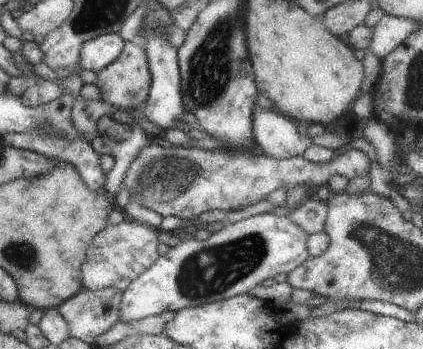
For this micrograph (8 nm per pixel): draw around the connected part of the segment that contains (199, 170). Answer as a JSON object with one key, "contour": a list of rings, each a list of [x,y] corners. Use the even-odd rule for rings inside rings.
{"contour":[[[165,138],[155,140],[153,143],[147,141],[144,147],[139,149],[135,158],[129,163],[123,175],[120,189],[127,189],[129,192],[128,201],[141,205],[143,209],[155,211],[157,215],[165,217],[175,215],[181,219],[196,223],[199,215],[209,210],[235,210],[239,207],[245,208],[247,205],[254,204],[263,200],[271,191],[283,187],[285,190],[304,185],[309,191],[316,190],[321,185],[326,185],[331,175],[341,175],[348,180],[353,177],[366,176],[371,167],[371,161],[365,153],[357,149],[349,149],[346,153],[335,154],[330,161],[314,164],[303,159],[301,156],[283,158],[276,160],[267,156],[250,155],[247,152],[230,152],[227,150],[204,150],[196,147],[171,146]]]}

